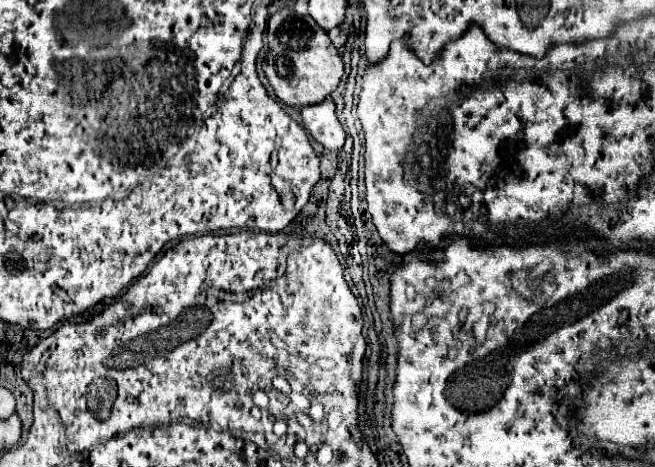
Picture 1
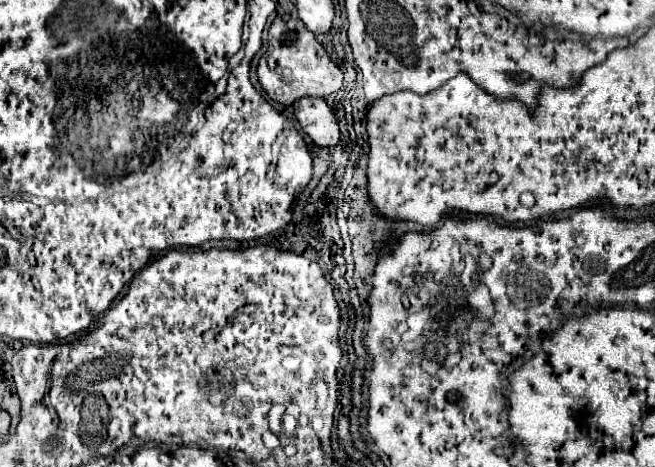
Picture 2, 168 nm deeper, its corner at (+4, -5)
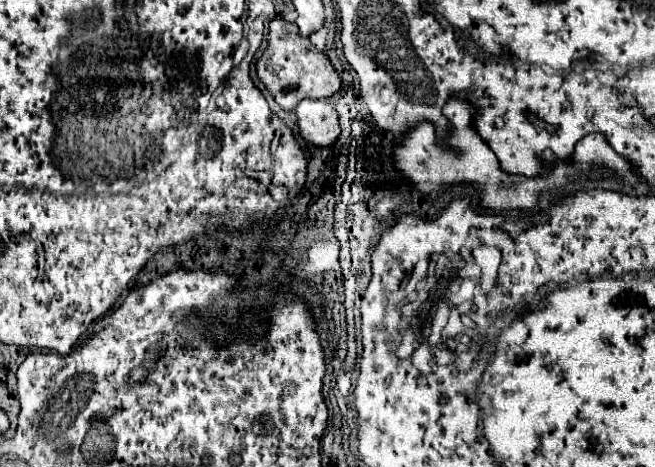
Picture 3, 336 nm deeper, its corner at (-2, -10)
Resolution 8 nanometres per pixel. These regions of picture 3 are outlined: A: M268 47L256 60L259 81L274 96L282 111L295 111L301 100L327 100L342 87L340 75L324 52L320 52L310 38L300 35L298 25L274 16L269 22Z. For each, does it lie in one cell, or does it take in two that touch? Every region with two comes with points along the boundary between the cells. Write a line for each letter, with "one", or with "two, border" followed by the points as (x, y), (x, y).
A: one

